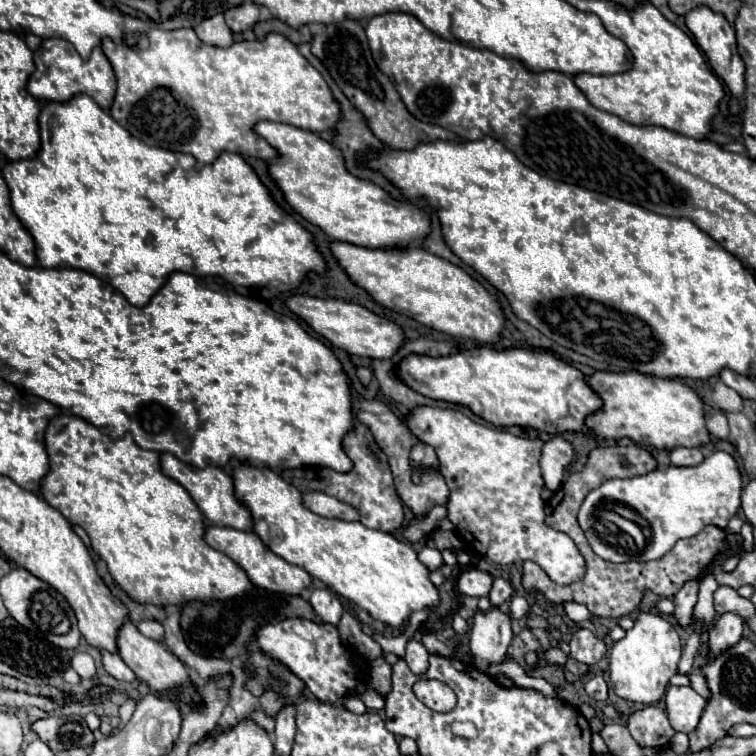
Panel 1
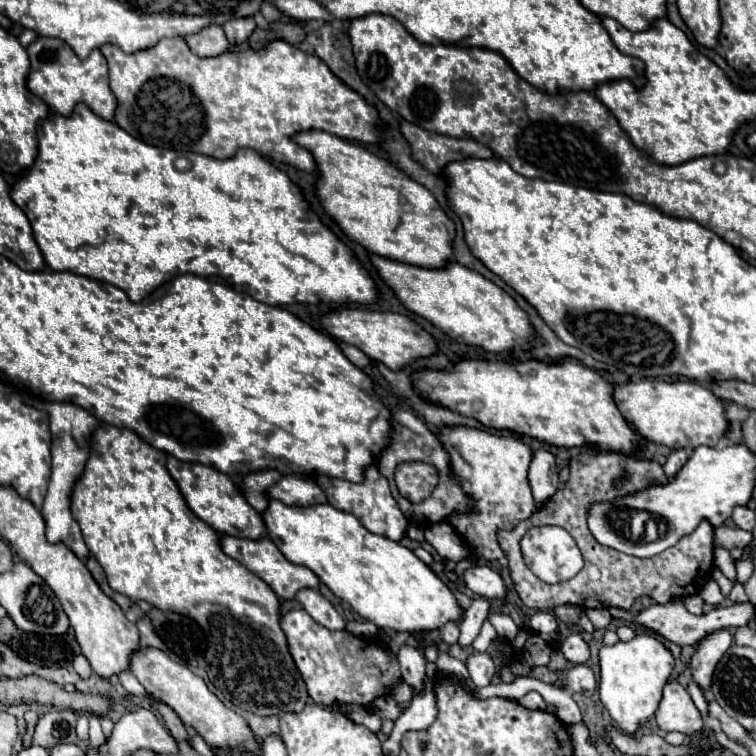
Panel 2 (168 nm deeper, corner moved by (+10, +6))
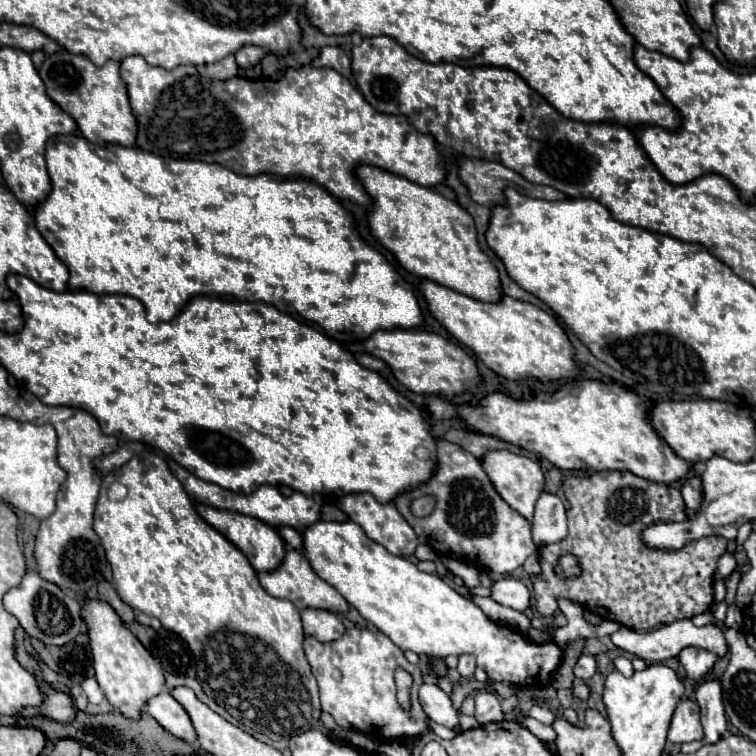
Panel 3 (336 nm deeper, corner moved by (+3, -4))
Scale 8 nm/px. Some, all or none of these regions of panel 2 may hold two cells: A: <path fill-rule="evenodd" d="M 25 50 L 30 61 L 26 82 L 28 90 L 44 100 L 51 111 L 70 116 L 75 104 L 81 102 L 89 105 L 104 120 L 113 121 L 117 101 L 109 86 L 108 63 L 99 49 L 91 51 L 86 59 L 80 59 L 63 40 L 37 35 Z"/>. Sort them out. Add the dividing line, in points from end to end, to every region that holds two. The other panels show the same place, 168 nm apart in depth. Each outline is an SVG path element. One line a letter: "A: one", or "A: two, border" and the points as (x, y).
A: one

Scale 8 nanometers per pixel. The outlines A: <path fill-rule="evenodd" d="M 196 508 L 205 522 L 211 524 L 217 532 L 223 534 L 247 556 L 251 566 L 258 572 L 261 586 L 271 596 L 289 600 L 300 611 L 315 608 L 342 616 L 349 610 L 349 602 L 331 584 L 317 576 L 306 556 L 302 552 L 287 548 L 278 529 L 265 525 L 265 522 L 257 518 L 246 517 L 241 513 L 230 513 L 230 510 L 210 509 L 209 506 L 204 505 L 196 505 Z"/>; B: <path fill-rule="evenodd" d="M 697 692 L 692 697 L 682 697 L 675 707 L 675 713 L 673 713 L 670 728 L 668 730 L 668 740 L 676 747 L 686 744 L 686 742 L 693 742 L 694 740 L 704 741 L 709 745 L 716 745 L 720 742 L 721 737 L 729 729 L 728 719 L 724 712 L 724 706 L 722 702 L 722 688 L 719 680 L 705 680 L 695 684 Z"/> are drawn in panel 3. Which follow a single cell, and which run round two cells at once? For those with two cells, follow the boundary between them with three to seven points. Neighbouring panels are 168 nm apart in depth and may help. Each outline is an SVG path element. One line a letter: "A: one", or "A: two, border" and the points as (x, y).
A: two, border (287, 548), (284, 558), (278, 566), (271, 571), (258, 573)
B: two, border (691, 697), (697, 702), (699, 707), (699, 720), (704, 740)

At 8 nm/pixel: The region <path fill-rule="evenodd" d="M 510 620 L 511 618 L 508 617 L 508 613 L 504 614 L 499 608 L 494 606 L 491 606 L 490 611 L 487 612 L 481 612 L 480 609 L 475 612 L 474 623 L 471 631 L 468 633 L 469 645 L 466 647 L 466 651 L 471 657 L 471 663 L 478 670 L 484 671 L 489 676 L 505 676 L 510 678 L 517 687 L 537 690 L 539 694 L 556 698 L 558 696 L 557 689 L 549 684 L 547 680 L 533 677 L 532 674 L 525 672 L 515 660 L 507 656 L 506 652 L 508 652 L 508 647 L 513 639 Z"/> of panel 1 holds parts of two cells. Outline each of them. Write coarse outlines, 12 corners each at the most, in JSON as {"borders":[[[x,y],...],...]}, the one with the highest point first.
{"borders":[[[475,612],[466,651],[487,675],[513,639],[508,613]],[[507,656],[490,664],[489,676],[505,676],[517,687],[558,696],[547,680],[533,677]]]}

